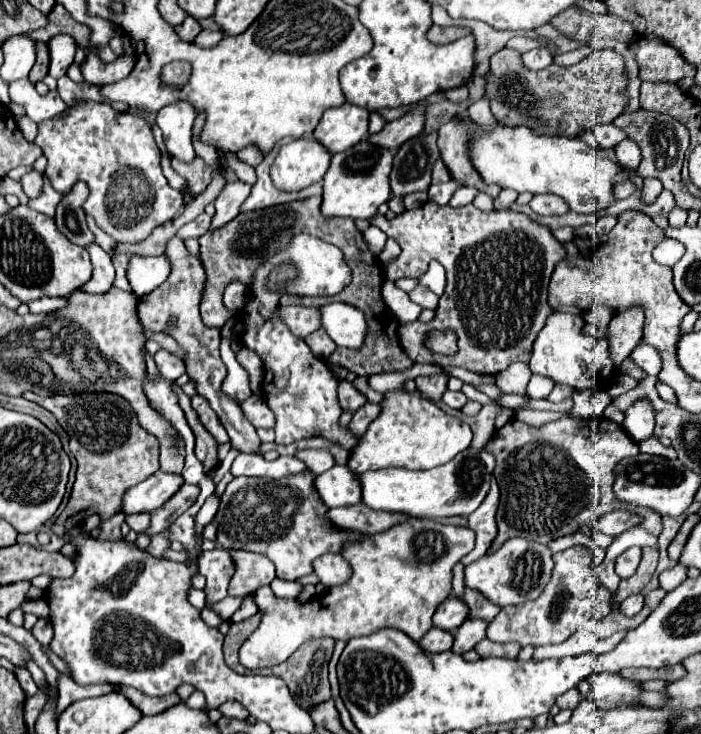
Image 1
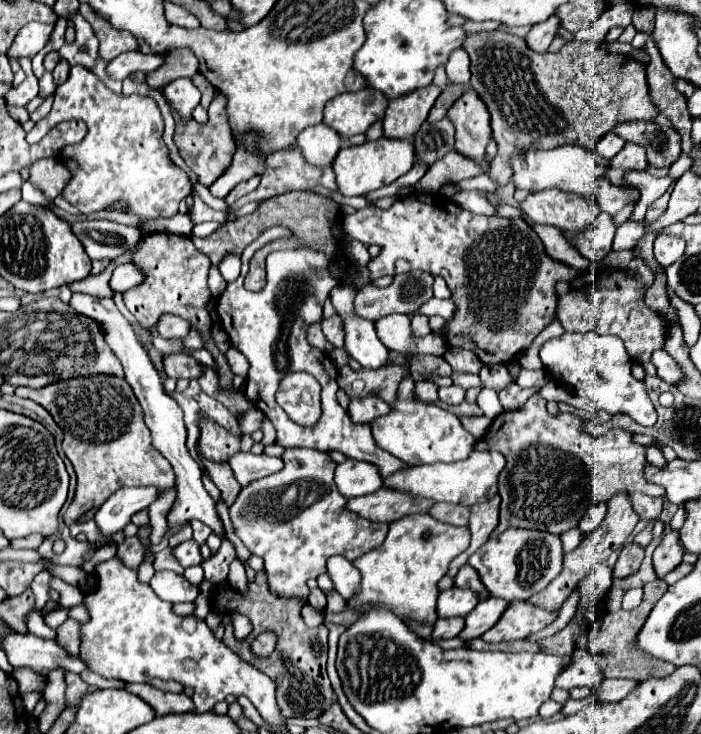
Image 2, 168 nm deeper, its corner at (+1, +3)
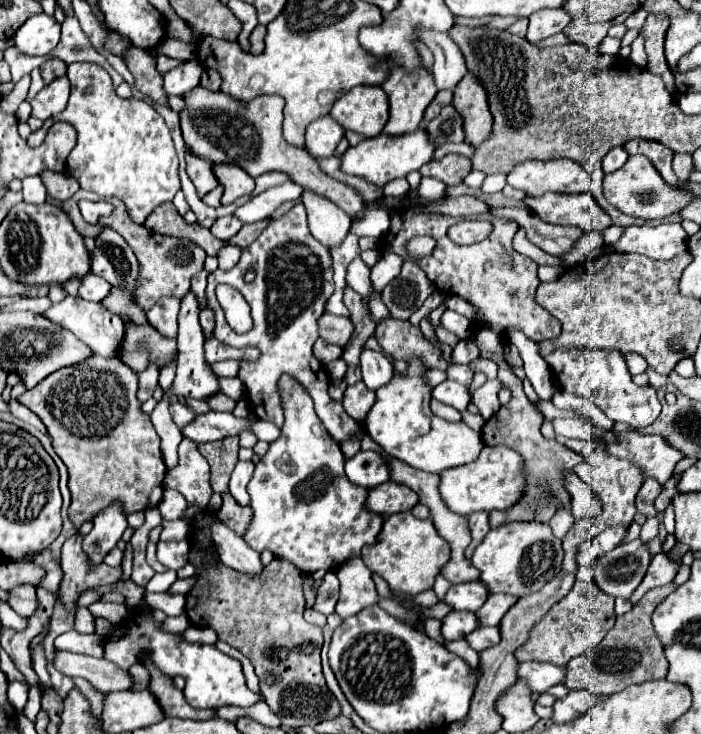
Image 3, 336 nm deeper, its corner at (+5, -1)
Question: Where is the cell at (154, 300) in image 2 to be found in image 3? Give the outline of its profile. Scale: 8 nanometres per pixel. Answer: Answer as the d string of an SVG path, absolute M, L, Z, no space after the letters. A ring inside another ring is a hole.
M78 190L72 198L68 198L64 204L62 204L62 210L68 214L68 218L72 220L74 228L82 234L82 236L96 236L104 226L120 226L116 228L121 236L124 236L128 245L133 249L138 264L140 264L139 276L137 279L137 287L134 291L135 301L144 310L148 312L160 298L164 296L174 296L174 298L184 298L184 294L190 292L190 280L192 276L196 276L202 266L204 266L204 258L206 258L206 252L196 246L194 242L190 242L188 238L174 238L174 236L164 236L164 234L154 234L145 226L138 226L132 222L132 218L128 218L126 214L126 206L122 204L122 201L117 198L111 198L109 200L116 210L112 216L108 218L98 218L98 224L88 224L82 214L80 214L80 208L78 208L78 200L102 200L98 194L92 194L92 192L84 192L84 190Z

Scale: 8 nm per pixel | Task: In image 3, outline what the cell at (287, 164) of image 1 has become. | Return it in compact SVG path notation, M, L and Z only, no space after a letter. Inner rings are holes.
M322 116L306 128L306 150L314 158L330 158L336 154L336 146L342 140L344 130L330 116Z

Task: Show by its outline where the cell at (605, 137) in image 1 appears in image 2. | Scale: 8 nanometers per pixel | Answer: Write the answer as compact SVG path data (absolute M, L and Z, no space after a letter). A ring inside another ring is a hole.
M606 134L600 142L598 142L598 146L596 146L596 152L602 156L602 158L606 158L606 160L610 160L610 158L614 158L620 150L622 150L622 146L624 146L624 140L618 136L618 134Z

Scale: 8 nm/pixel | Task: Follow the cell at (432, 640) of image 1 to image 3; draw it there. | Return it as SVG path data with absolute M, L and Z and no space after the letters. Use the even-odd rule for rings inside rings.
M450 612L442 620L442 636L444 640L462 640L472 630L476 630L478 620L474 612Z

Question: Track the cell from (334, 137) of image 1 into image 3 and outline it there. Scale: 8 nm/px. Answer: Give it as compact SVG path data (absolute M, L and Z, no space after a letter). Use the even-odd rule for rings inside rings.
M356 86L334 102L330 116L344 130L366 138L378 136L388 122L388 98L380 86Z

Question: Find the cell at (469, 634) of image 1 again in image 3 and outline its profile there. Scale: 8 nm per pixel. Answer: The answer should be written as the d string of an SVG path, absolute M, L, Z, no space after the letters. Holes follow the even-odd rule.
M490 594L484 606L476 612L478 626L498 626L514 602L516 598L510 594Z

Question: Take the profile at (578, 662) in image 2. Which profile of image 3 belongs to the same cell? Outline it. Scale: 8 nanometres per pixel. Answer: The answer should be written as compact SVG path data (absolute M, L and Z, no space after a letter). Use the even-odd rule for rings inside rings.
M524 662L518 666L518 676L528 680L532 692L542 694L564 682L564 666L556 666L552 662Z

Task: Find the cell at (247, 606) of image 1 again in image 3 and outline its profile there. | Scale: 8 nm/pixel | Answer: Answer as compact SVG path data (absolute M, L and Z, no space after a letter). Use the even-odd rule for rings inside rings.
M190 626L187 628L183 633L182 636L184 636L185 640L188 640L188 642L196 642L200 644L215 644L218 640L217 633L206 627L202 628L199 626Z

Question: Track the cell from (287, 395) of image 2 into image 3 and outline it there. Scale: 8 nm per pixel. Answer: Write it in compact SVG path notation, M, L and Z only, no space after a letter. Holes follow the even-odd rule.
M288 376L280 378L280 394L284 394L286 422L282 426L280 438L270 444L266 456L256 464L254 478L248 484L250 508L254 516L242 538L256 552L264 552L268 548L274 558L292 562L300 574L308 576L318 570L338 570L340 564L348 558L360 556L360 550L366 544L376 542L384 518L364 510L368 490L348 482L344 474L344 456L340 452L340 444L336 444L328 430L324 430L320 418L316 418L310 394L304 392L302 386L296 386L296 382L292 382Z

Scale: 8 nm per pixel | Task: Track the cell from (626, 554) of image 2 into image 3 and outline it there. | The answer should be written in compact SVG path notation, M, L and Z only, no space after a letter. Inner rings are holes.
M640 540L620 544L600 558L594 568L594 580L606 594L630 598L642 582L650 558L648 546Z

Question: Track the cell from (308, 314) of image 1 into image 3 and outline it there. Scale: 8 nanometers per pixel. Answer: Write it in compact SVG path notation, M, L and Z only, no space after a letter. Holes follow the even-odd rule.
M318 338L316 344L314 344L314 356L322 364L328 364L328 362L338 360L342 356L342 348L340 346L334 346L334 344L326 344L322 338Z

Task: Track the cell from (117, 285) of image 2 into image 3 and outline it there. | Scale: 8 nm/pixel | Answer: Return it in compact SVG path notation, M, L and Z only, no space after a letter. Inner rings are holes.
M90 272L90 274L84 276L84 282L78 290L78 296L84 298L84 300L102 302L102 298L108 296L108 290L112 290L112 286L108 286L108 282L104 282L104 278Z

